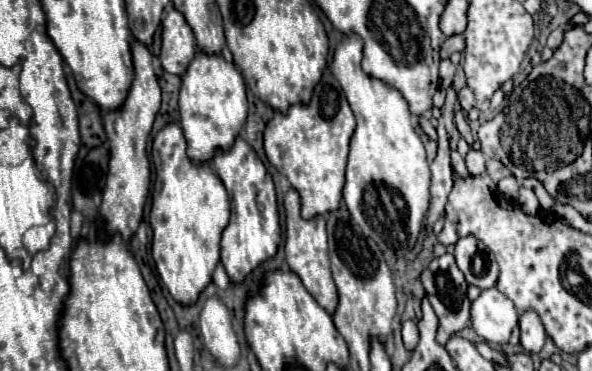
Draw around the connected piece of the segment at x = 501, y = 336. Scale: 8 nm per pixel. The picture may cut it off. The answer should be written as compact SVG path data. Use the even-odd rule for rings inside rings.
M497 287L481 291L471 305L471 323L475 333L489 345L503 345L509 341L513 327L517 327L517 311L509 297Z

